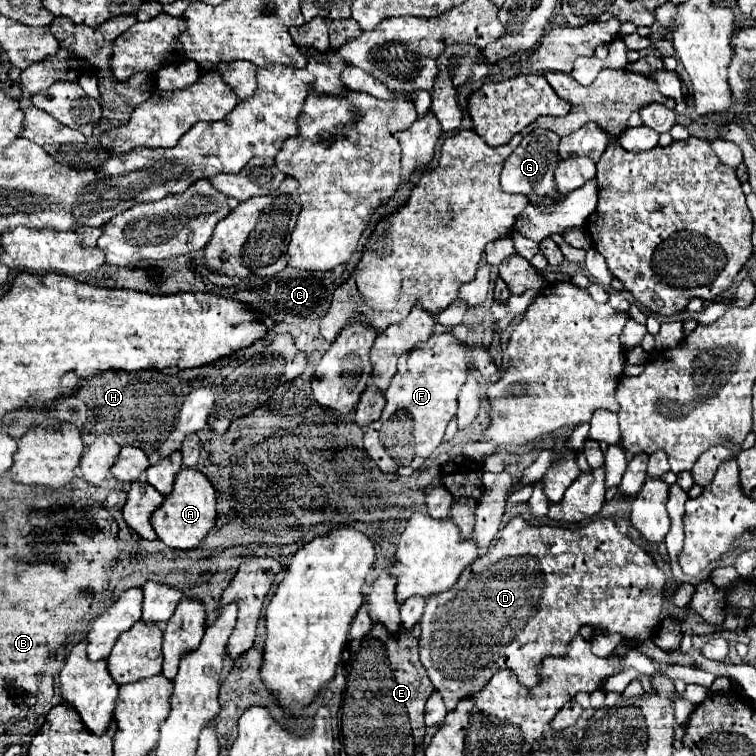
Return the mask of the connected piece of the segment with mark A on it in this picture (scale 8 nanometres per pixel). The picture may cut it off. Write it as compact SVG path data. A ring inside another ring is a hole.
M182 467L178 471L178 477L174 477L174 489L170 497L164 497L160 509L154 511L152 527L168 547L192 549L214 527L214 519L216 519L216 491L210 485L208 477L196 467L194 469Z

